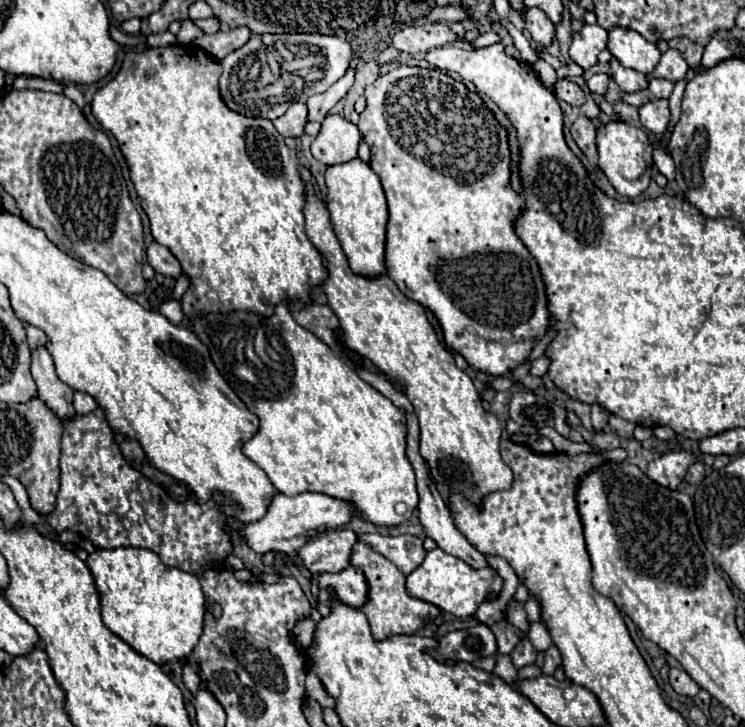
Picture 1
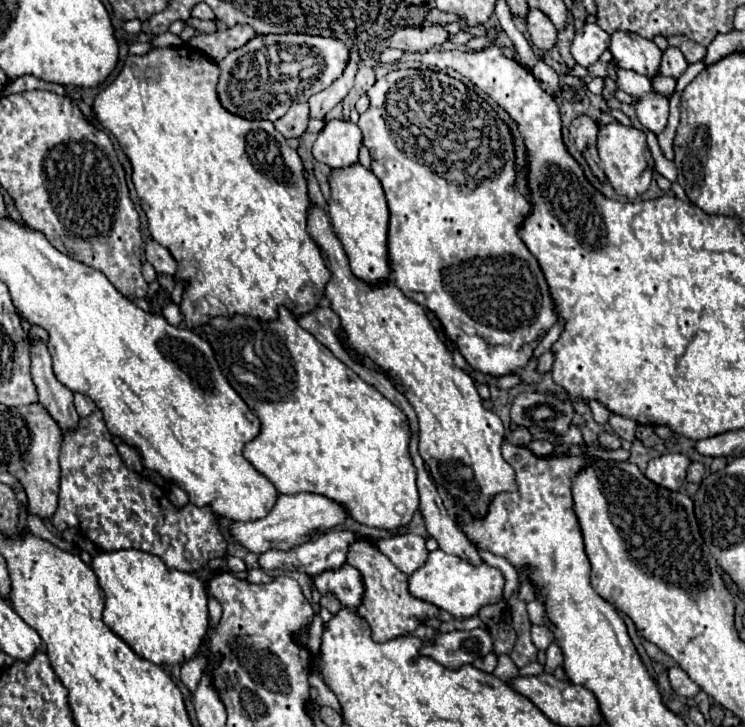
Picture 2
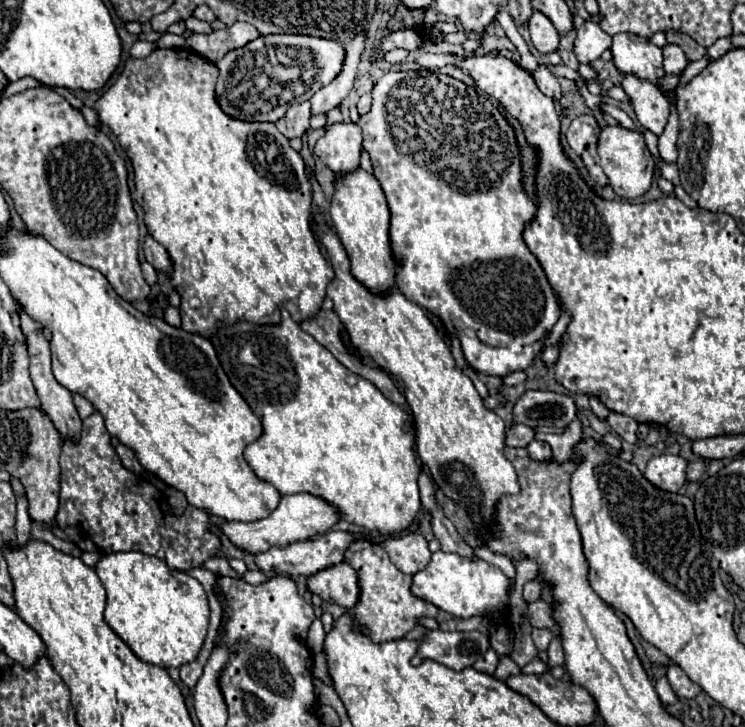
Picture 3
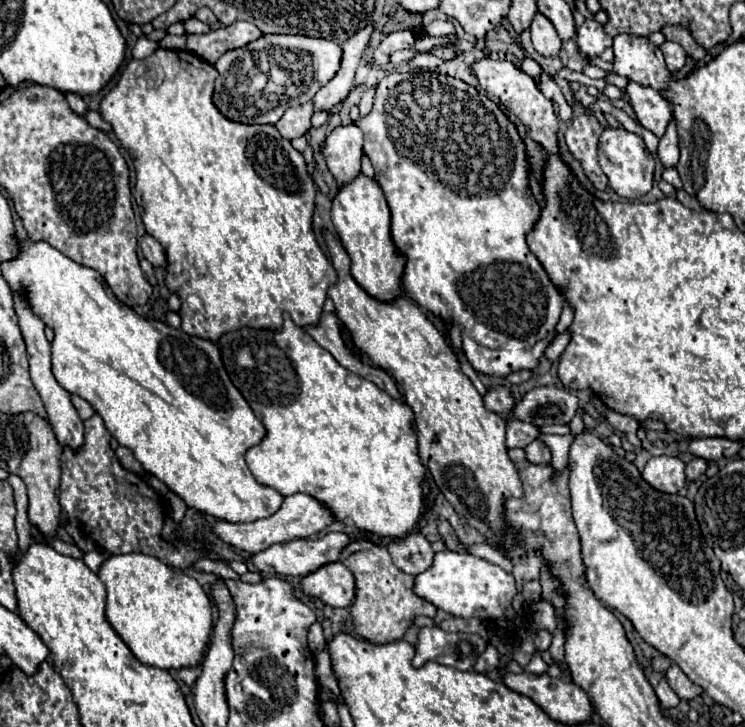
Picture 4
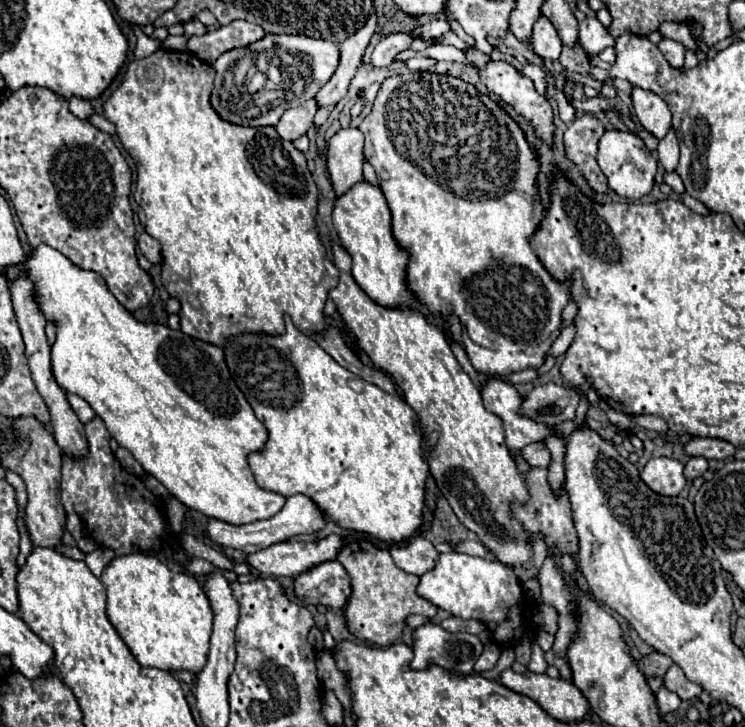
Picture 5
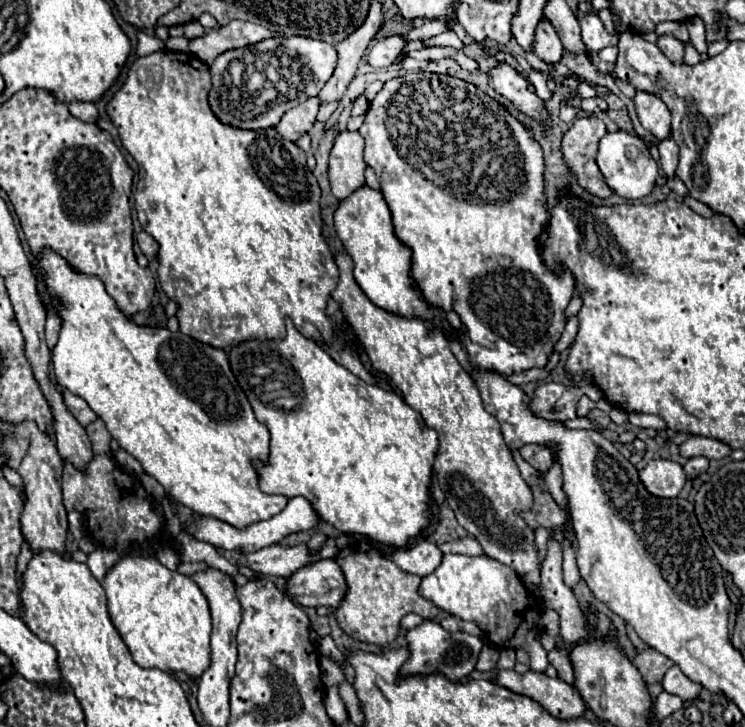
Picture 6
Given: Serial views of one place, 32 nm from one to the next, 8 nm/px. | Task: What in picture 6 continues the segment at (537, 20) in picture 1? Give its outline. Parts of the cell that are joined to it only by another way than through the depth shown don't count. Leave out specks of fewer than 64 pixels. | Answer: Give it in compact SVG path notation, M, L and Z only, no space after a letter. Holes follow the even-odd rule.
M542 20L536 28L536 40L534 40L534 54L546 62L546 64L556 64L562 58L562 44L548 20Z

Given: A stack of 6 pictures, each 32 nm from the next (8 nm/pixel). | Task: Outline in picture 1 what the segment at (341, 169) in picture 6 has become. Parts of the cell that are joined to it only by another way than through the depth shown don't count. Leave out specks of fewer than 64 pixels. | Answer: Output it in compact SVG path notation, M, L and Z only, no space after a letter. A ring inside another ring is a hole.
M326 116L322 130L312 142L312 156L328 166L350 162L358 156L362 134L356 124L342 116Z

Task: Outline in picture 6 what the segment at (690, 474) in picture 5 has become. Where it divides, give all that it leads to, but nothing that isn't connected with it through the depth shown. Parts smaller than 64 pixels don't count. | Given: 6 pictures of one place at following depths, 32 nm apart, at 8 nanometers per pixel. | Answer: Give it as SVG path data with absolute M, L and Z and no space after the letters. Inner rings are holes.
M690 458L684 466L684 472L690 478L694 478L694 476L706 472L706 470L708 470L708 458Z

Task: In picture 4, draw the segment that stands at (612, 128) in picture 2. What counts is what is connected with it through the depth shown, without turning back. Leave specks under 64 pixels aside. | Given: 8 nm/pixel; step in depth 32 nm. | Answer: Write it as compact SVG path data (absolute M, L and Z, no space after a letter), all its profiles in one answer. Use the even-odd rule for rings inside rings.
M606 128L598 142L598 162L602 172L608 176L610 188L622 198L642 198L650 192L654 184L654 166L656 160L648 152L644 140L624 128Z

